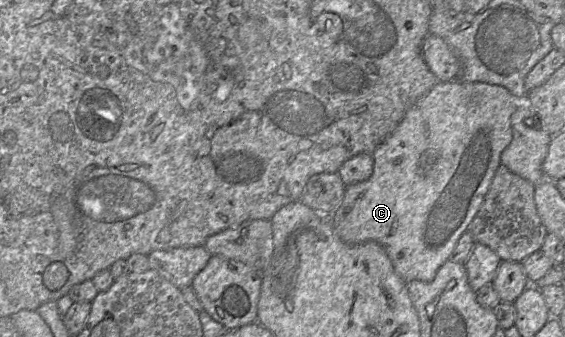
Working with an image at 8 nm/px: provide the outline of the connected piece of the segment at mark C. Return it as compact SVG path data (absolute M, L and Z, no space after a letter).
M461 80L438 82L406 112L396 129L375 149L372 154L373 173L370 178L346 186L344 198L340 206L330 216L326 216L336 235L348 244L359 244L368 241L375 241L381 244L385 248L396 273L406 283L413 280L433 281L439 268L450 259L457 242L462 234L467 231L469 224L484 202L494 175L501 165L501 154L512 141L511 116L520 105L531 105L528 95L515 97L508 89L500 85Z

